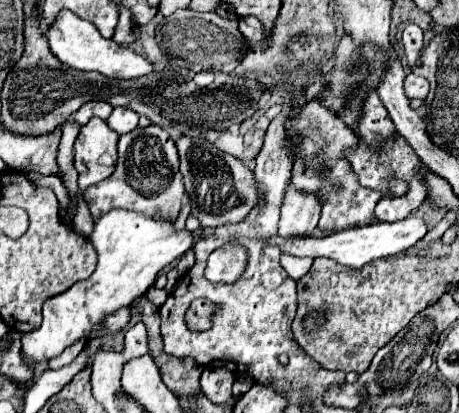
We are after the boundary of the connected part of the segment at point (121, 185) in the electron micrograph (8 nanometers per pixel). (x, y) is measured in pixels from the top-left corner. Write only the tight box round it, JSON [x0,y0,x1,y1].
[84,124,184,224]

